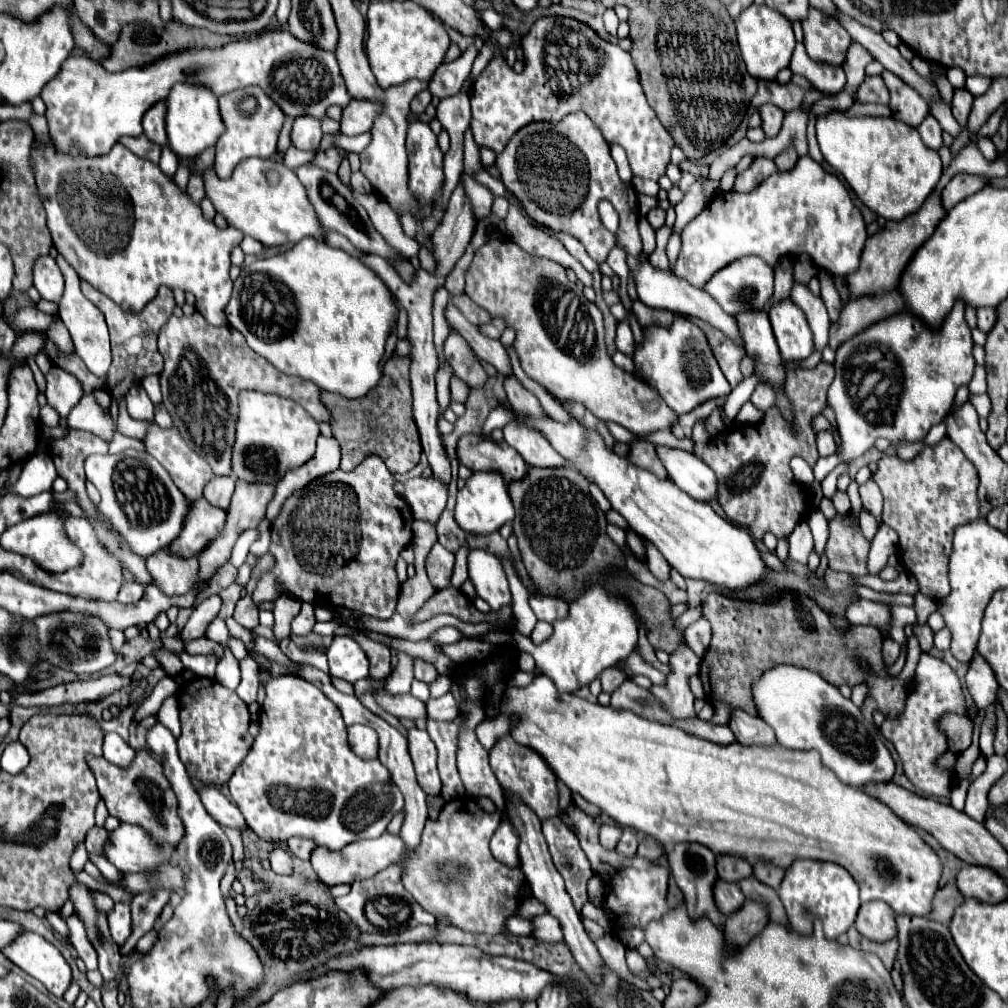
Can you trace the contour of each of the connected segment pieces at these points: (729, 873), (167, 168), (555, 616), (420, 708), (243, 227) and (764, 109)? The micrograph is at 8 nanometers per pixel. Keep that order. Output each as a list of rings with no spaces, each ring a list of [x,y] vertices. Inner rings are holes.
[[[717,855],[717,873],[721,879],[737,883],[743,877],[751,877],[753,869],[747,861],[731,857],[731,855]]]
[[[168,146],[162,147],[161,159],[159,161],[159,167],[164,174],[173,177],[178,166],[177,156],[172,152]]]
[[[531,595],[529,597],[529,605],[533,609],[533,613],[537,615],[537,619],[541,621],[559,621],[563,617],[567,617],[569,613],[569,605],[567,601],[563,599],[557,599],[557,597],[547,597],[547,595]]]
[[[389,691],[383,693],[375,693],[375,701],[391,715],[403,719],[427,719],[427,707],[423,701],[419,701],[417,697],[413,697],[411,693],[405,695],[393,695]]]
[[[179,157],[179,165],[203,177],[205,195],[211,199],[217,213],[223,213],[227,223],[243,235],[251,235],[263,245],[297,243],[307,235],[323,239],[323,229],[311,203],[307,201],[303,185],[283,163],[269,159],[243,159],[229,179],[221,179],[213,167],[195,169],[195,157]]]
[[[771,103],[761,105],[761,107],[759,107],[759,113],[761,113],[761,119],[763,119],[761,127],[763,127],[765,135],[767,135],[767,137],[775,137],[775,135],[781,131],[785,113],[783,113],[777,105],[771,105]]]

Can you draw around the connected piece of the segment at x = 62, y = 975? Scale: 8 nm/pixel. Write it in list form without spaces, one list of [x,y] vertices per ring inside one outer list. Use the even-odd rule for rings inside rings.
[[[21,933],[3,949],[3,953],[25,973],[39,979],[55,997],[63,997],[73,981],[71,967],[63,959],[61,951],[37,933]]]

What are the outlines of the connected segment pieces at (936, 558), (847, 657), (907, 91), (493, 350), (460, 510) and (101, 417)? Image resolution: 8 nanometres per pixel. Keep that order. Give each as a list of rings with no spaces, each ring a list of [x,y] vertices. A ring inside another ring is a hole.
[[[945,437],[939,445],[925,447],[911,461],[885,455],[879,461],[877,485],[883,493],[881,519],[899,533],[899,553],[905,569],[917,577],[923,595],[935,601],[947,597],[951,591],[947,561],[951,553],[953,529],[973,521],[979,515],[979,475],[975,465],[951,439]]]
[[[711,593],[703,603],[703,617],[711,623],[713,639],[701,661],[699,677],[709,701],[715,707],[711,721],[717,725],[725,725],[729,721],[733,707],[757,713],[751,697],[751,683],[765,669],[777,663],[807,667],[837,687],[855,687],[865,683],[869,675],[891,677],[883,665],[883,657],[879,657],[879,631],[875,627],[851,625],[849,629],[839,629],[809,597],[803,599],[789,593],[779,603],[761,605]],[[863,661],[867,663],[867,669],[861,667]]]
[[[887,69],[883,71],[883,81],[891,93],[889,105],[893,109],[893,119],[899,119],[911,127],[917,127],[929,115],[927,101]]]
[[[447,305],[445,311],[445,319],[459,331],[459,335],[465,337],[465,341],[469,341],[469,345],[475,349],[475,353],[485,359],[487,363],[491,363],[499,373],[503,373],[505,377],[513,377],[513,367],[511,367],[511,359],[509,353],[505,351],[505,347],[497,341],[497,339],[489,339],[485,335],[481,335],[477,331],[475,325],[471,325],[457,307]]]
[[[477,471],[465,481],[465,487],[459,489],[455,519],[459,527],[469,533],[479,533],[479,535],[493,533],[501,525],[513,521],[513,515],[515,515],[515,509],[509,495],[509,483],[503,479],[499,471]]]
[[[93,393],[83,395],[83,399],[71,409],[67,423],[71,425],[71,429],[91,431],[91,433],[103,437],[107,443],[111,443],[113,433],[117,429],[113,417],[111,417],[111,411],[103,411],[99,407],[99,403],[95,401]]]

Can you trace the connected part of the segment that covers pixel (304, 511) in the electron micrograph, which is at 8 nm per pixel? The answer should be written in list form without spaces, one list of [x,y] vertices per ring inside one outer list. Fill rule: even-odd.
[[[367,457],[353,471],[331,471],[305,489],[295,491],[271,525],[271,547],[275,567],[263,573],[253,603],[279,597],[275,581],[283,583],[283,593],[327,609],[351,609],[377,619],[389,619],[399,597],[395,571],[397,539],[399,553],[411,541],[411,513],[403,497],[393,491],[393,475],[379,457]]]

